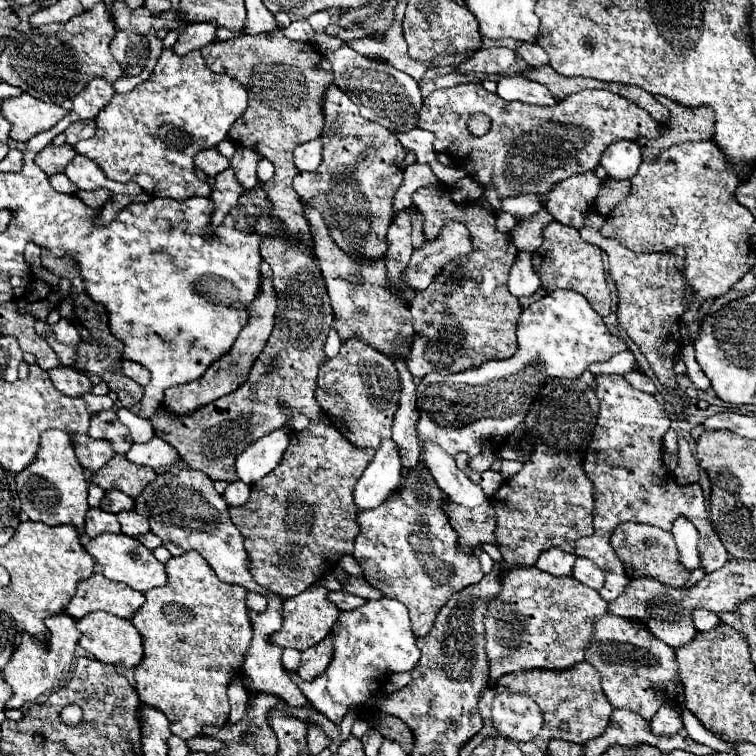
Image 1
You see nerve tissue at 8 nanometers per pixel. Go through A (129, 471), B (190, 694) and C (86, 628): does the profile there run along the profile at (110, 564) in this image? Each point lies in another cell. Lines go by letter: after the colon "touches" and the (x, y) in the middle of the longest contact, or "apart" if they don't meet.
A: apart
B: touches (161, 585)
C: apart

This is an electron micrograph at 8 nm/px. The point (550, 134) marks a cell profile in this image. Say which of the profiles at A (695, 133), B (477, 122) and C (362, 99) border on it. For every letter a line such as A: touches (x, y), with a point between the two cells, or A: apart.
A: touches (654, 138)
B: touches (468, 128)
C: touches (418, 112)

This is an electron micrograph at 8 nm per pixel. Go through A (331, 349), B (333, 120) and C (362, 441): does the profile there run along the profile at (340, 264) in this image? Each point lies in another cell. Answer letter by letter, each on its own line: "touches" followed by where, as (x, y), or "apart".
A: touches (338, 335)
B: touches (332, 236)
C: touches (370, 347)

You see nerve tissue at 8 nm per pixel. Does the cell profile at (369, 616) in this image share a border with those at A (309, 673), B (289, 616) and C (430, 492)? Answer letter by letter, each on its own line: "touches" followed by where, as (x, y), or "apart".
A: touches (325, 669)
B: touches (334, 622)
C: touches (407, 612)

